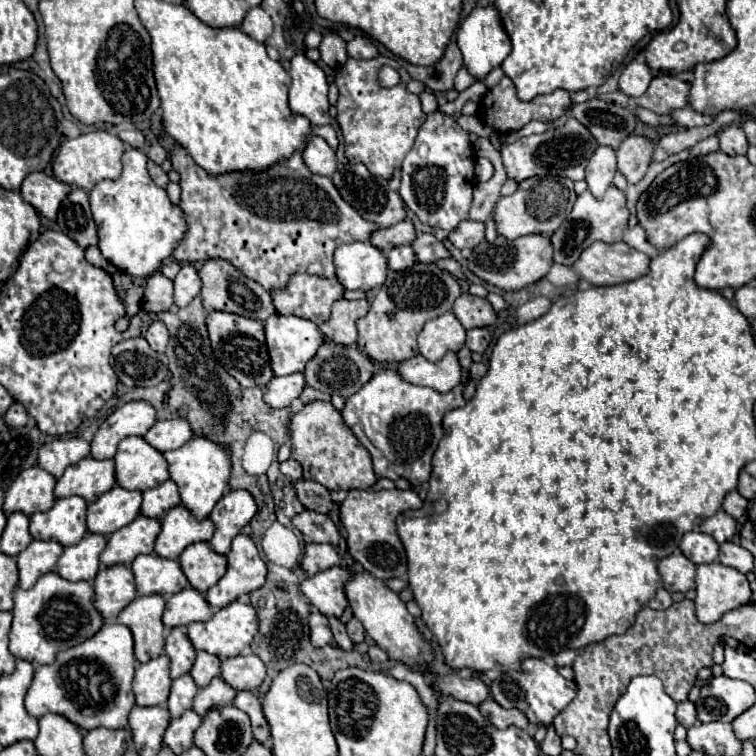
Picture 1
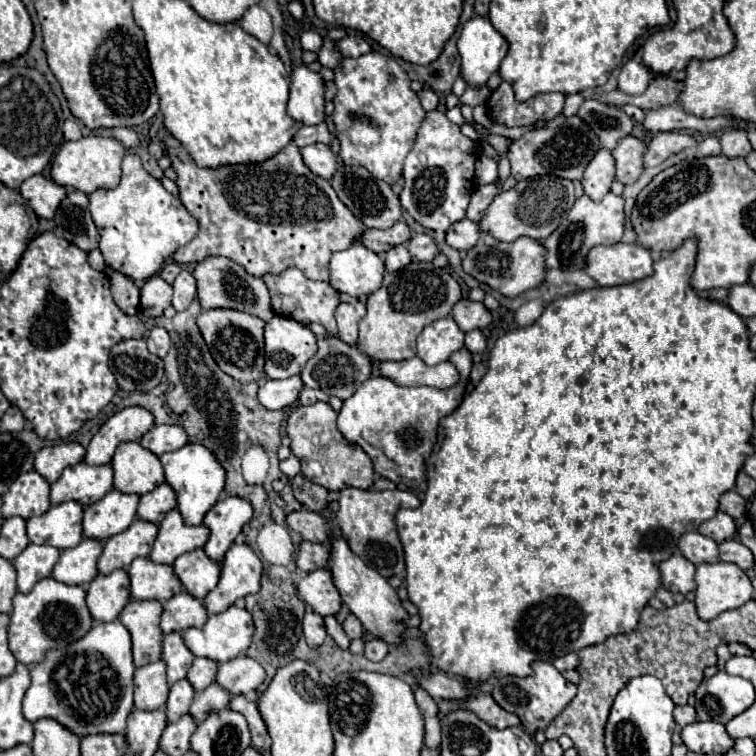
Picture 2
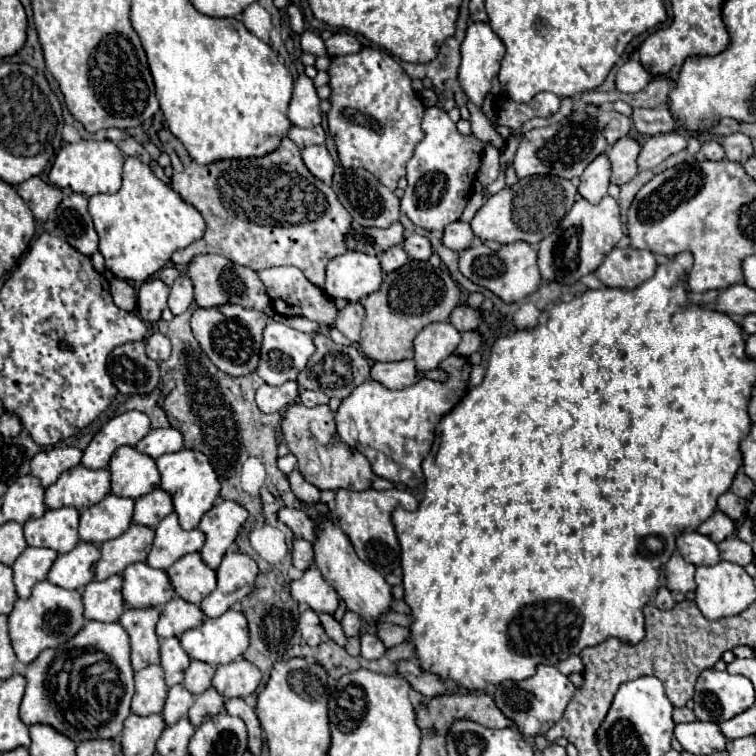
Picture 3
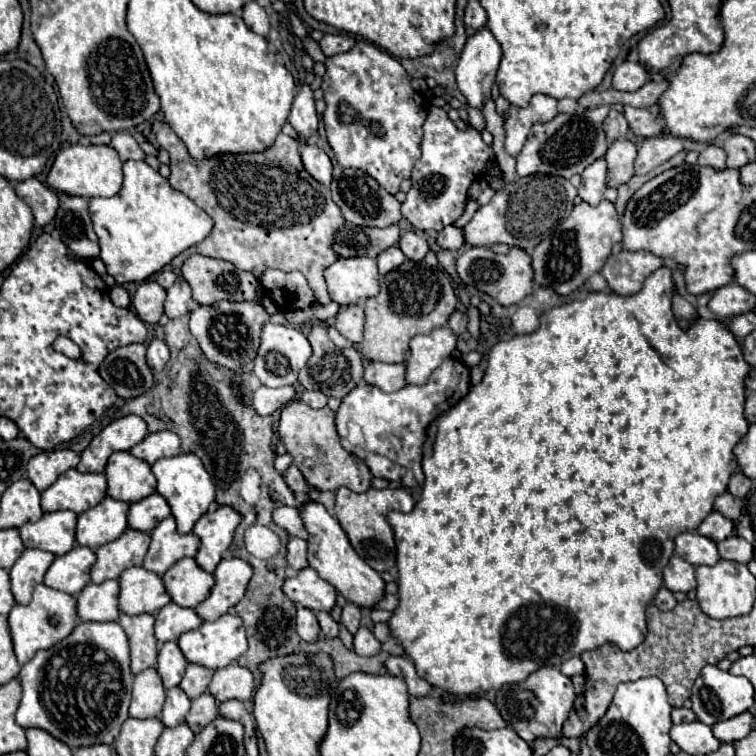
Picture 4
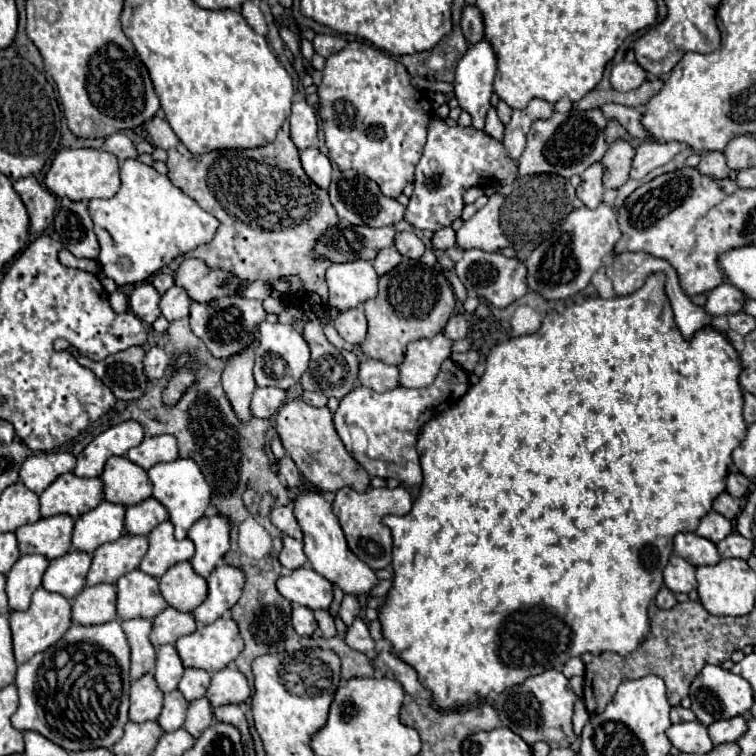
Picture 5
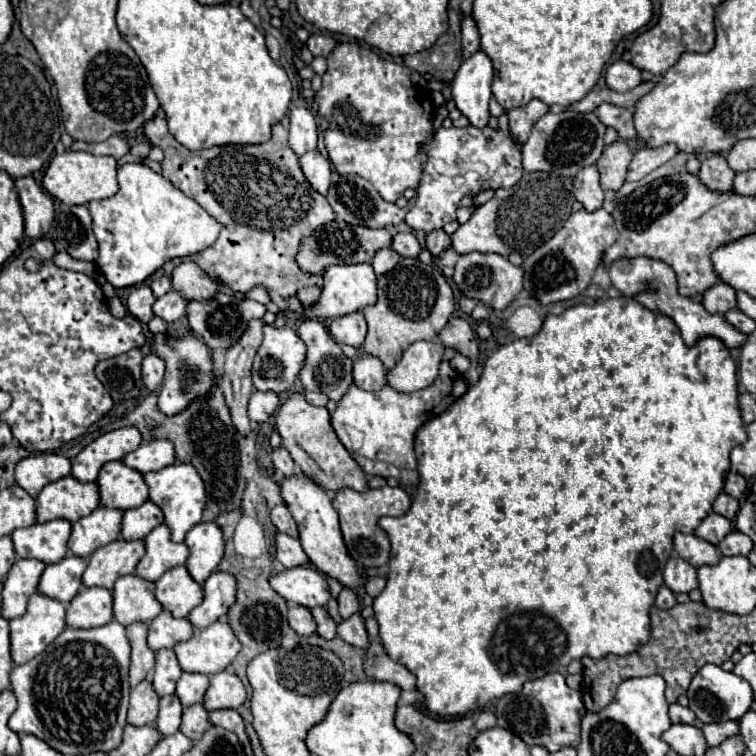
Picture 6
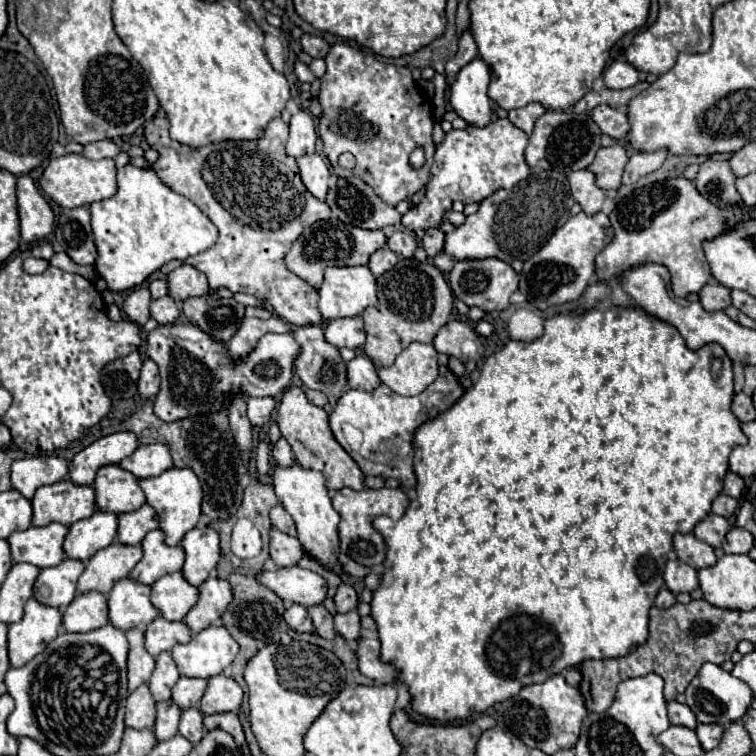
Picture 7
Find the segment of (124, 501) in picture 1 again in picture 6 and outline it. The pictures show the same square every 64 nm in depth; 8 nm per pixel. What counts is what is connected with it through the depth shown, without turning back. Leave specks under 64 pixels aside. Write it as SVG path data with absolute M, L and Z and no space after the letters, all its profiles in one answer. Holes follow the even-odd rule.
M98 506L92 514L76 520L72 524L72 534L68 540L68 550L76 556L88 558L96 548L110 544L118 538L122 526L122 512Z

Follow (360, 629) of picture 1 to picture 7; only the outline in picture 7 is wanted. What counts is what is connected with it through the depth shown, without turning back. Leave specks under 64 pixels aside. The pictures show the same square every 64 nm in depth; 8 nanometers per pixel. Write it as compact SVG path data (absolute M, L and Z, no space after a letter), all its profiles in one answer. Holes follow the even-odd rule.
M340 584L336 594L334 594L334 604L336 604L336 610L338 612L350 612L350 610L356 610L356 604L358 604L358 596L356 596L356 590L350 586L350 584Z

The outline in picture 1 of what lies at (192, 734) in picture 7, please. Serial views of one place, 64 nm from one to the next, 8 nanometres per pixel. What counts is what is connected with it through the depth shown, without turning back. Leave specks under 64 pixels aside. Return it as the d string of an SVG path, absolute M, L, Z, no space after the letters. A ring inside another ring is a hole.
M216 678L216 680L212 680L212 684L198 690L192 710L204 718L212 708L222 708L222 706L232 704L234 696L236 696L236 690L228 688L228 684L224 684L224 680Z

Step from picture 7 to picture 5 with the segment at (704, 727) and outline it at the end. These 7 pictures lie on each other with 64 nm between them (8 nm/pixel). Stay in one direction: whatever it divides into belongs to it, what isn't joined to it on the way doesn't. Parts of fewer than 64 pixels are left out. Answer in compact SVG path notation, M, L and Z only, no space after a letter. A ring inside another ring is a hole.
M736 716L730 720L720 720L716 724L710 724L708 734L714 744L724 744L724 742L736 742L744 734L744 728L746 728L744 716Z

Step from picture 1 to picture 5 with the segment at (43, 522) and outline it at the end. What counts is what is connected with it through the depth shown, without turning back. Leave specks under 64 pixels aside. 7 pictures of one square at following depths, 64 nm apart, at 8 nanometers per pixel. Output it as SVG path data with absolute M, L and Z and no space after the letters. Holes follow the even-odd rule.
M66 514L42 518L36 524L20 526L14 534L20 554L42 554L48 560L60 558L70 550L74 520Z

